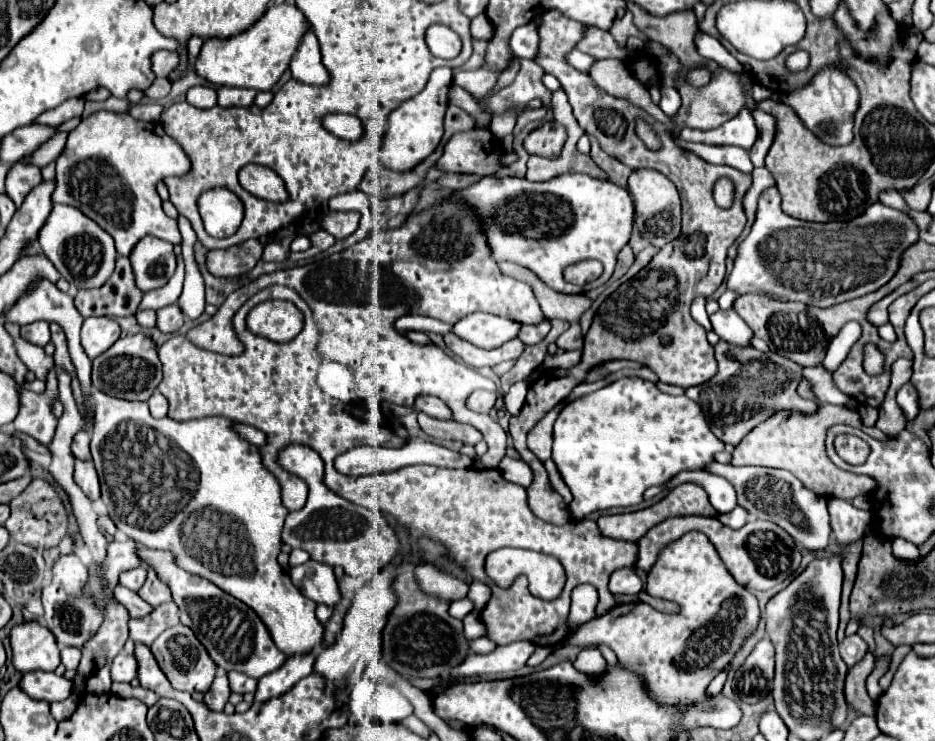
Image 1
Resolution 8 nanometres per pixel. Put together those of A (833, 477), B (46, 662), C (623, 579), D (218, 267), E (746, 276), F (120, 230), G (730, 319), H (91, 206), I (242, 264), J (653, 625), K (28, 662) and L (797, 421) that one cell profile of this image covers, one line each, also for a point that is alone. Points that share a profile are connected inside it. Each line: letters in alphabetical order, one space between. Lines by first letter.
A L
B K
C
D I
E
F H
G
J

